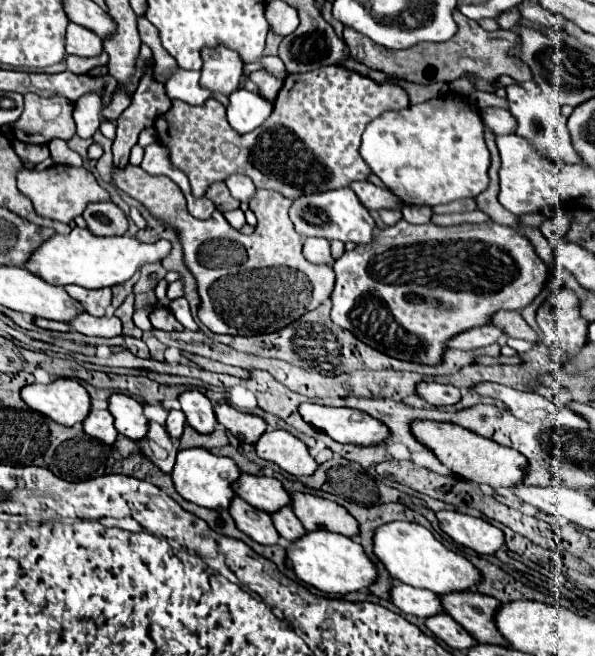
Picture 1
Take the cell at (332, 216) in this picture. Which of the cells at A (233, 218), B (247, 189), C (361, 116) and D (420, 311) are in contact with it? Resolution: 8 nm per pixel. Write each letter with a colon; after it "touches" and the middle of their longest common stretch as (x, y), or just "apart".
A: apart
B: apart
C: touches (320, 191)
D: touches (365, 243)

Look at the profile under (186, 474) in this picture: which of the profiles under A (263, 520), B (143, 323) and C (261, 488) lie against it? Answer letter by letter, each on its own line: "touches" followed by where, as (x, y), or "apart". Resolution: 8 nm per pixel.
A: touches (231, 502)
B: apart
C: touches (234, 483)

